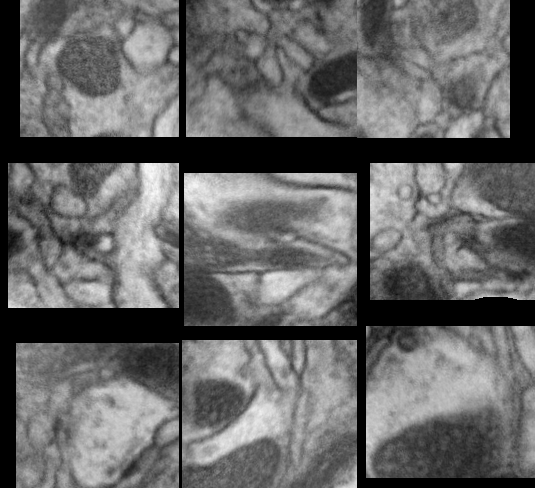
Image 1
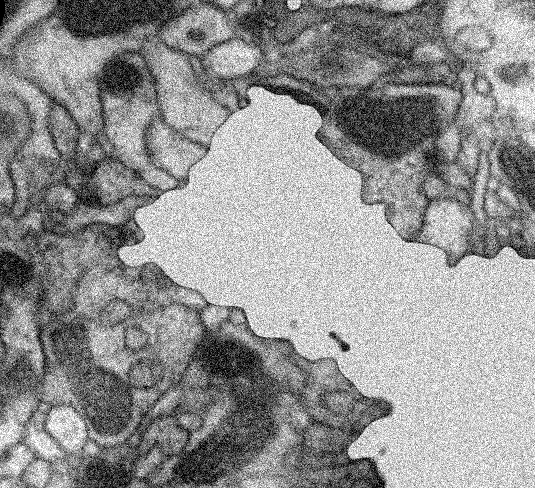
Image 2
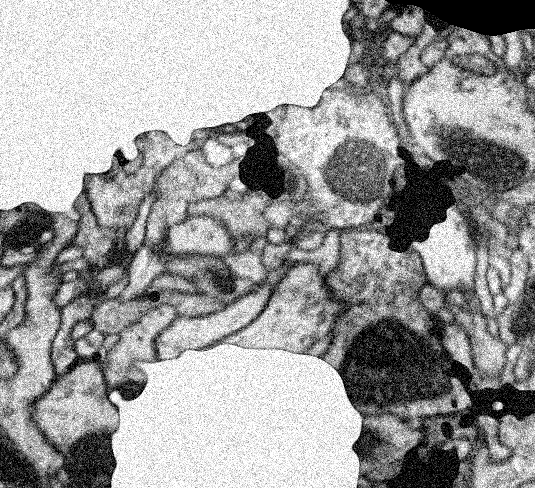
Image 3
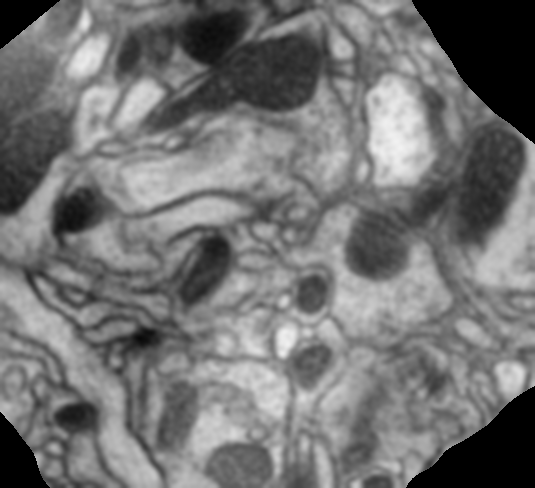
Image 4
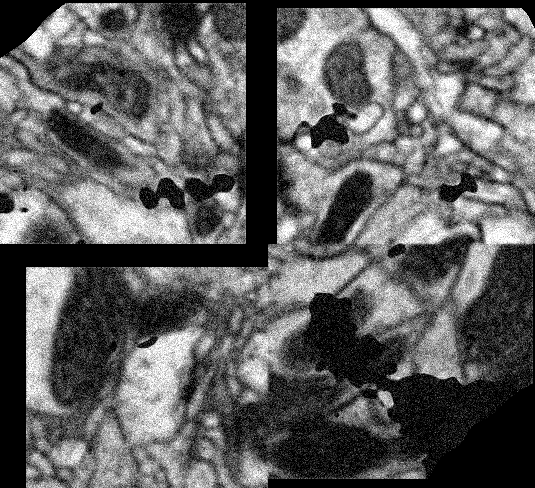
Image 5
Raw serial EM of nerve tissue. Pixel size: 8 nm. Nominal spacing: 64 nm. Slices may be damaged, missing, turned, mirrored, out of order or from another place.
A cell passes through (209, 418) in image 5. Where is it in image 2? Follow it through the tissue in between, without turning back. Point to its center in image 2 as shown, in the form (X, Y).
(435, 187)

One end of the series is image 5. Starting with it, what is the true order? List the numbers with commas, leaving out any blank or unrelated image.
5, 1, 4, 3, 2

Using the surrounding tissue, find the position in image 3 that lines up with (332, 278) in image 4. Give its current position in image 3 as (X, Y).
(301, 175)

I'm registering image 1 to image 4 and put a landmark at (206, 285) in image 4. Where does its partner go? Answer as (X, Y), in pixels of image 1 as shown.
(347, 65)

